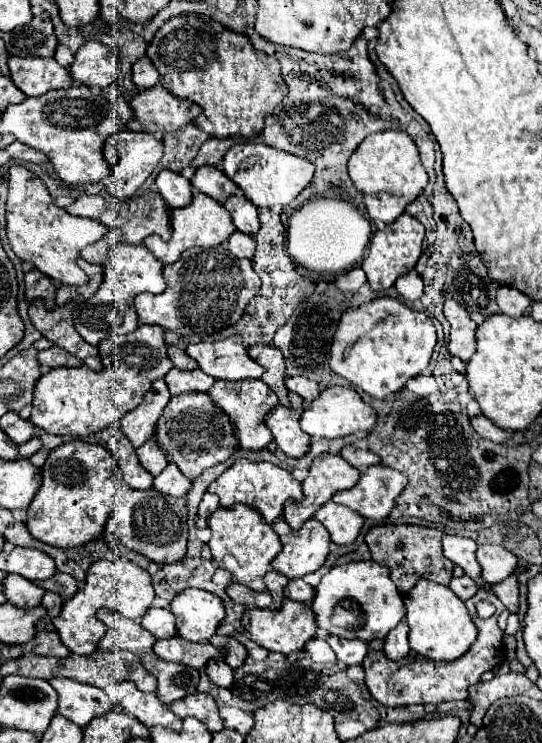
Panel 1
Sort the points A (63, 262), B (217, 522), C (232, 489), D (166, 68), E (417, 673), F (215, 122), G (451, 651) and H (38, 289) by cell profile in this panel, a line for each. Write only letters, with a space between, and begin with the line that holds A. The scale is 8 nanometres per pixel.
A
B
C
D F
E
G
H

